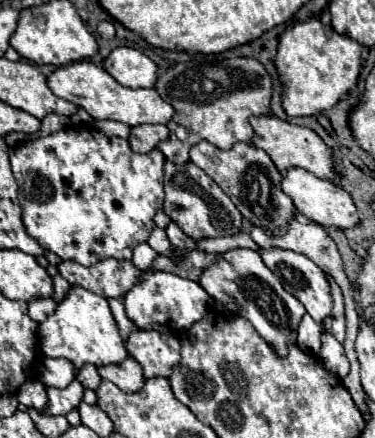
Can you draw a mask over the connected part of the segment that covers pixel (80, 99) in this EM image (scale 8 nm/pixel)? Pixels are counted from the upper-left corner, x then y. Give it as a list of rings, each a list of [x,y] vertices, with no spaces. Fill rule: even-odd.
[[[78,61],[66,67],[56,69],[48,77],[48,87],[62,99],[76,103],[78,107],[86,109],[94,119],[112,119],[122,121],[130,127],[144,125],[144,123],[162,123],[166,125],[174,115],[174,107],[162,97],[158,97],[156,89],[130,89],[120,85],[104,67],[94,65],[92,61]]]

